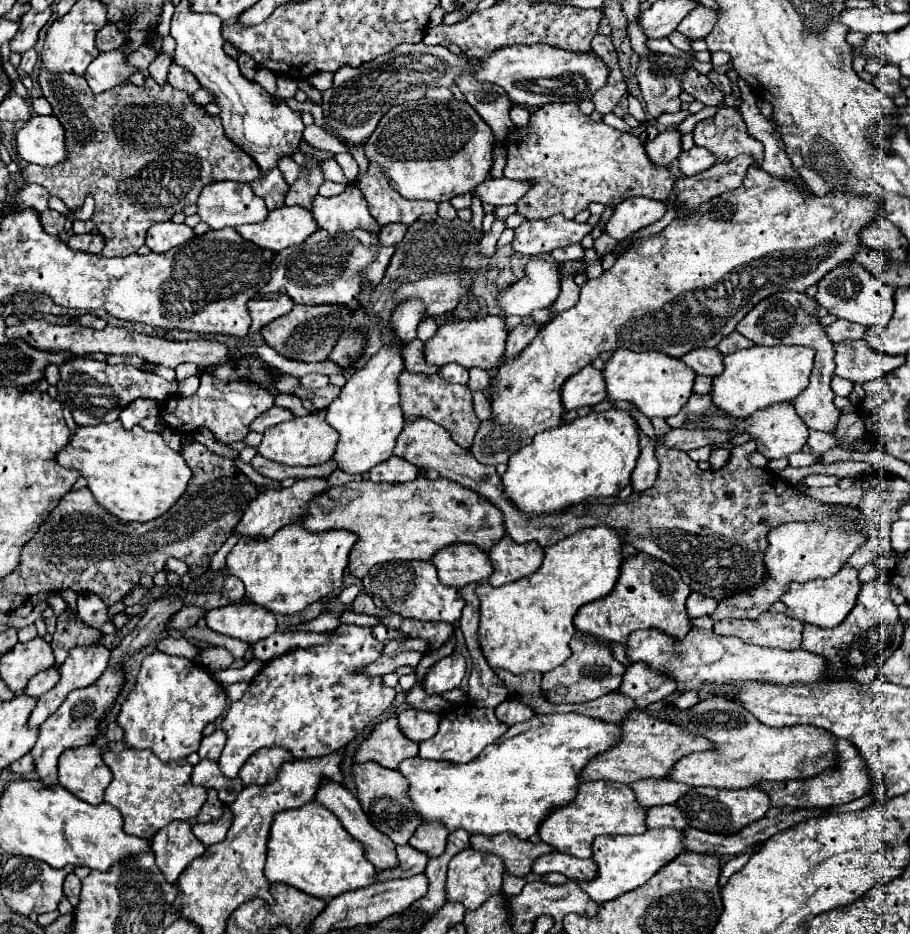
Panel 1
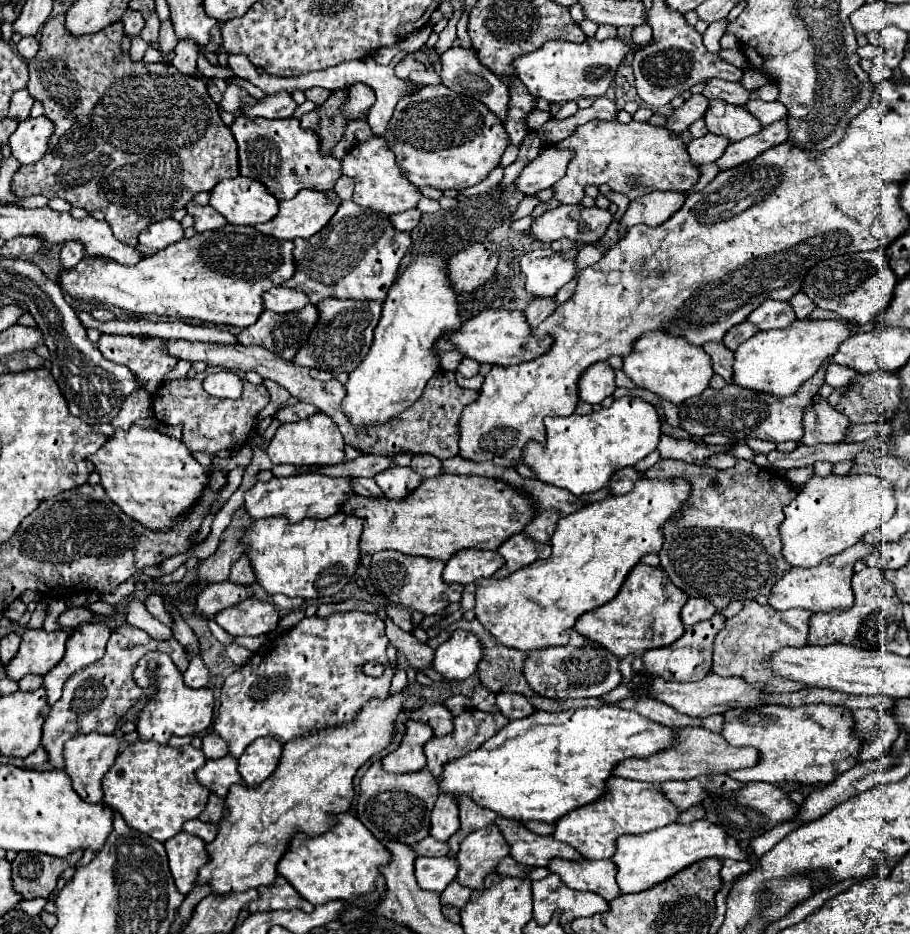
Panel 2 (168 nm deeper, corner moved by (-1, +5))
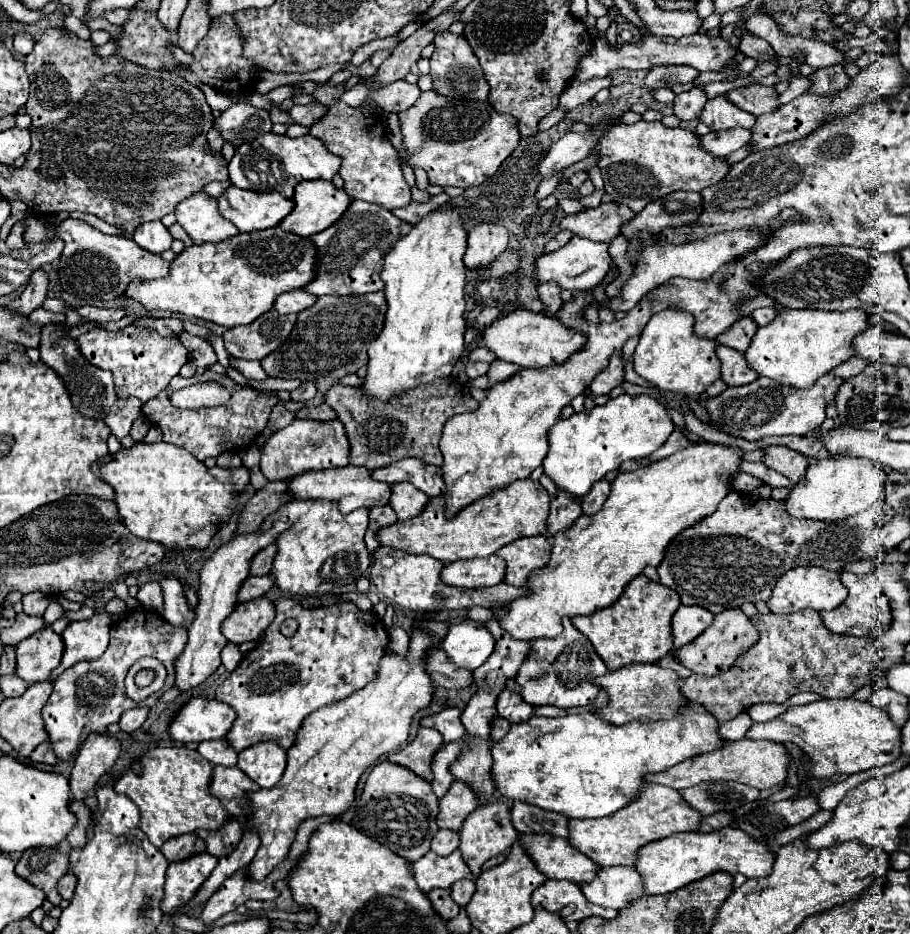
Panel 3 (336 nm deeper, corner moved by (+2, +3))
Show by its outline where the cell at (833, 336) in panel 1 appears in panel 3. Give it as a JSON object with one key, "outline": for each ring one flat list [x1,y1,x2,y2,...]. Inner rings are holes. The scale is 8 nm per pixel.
{"outline":[[825,374,811,388,799,390,793,386,779,386,771,378,757,378,755,382,739,388,727,388,717,398,705,398,705,406,711,414,711,424,717,424,731,436,745,440,759,440,763,436,805,436,825,420,827,404,835,402,835,394,843,384,841,378]]}

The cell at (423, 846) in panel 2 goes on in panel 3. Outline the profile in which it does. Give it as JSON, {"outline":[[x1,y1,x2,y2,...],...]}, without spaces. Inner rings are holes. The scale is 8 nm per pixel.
{"outline":[[439,830,431,842,431,850,439,856,447,856,459,848,459,834,453,830]]}

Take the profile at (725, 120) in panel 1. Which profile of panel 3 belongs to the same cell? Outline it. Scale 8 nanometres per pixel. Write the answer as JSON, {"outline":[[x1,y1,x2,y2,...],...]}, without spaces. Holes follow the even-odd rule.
{"outline":[[723,96,711,98,701,116,701,122,705,122,711,130,729,130,729,128,753,128,755,116,749,112,743,112,733,102,729,102]]}

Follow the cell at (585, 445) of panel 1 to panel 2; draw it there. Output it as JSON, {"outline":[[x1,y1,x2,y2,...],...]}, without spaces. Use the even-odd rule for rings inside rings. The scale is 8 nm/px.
{"outline":[[620,398,614,400,610,408,602,408,598,412,586,414,586,416,566,416,566,418,544,418,546,426,546,442,540,444,536,440,530,440,522,452,522,462,536,474,538,480,560,486,570,490,576,496,596,492,600,488,606,488,610,484,610,478,626,468,626,466,636,466,640,460,644,460,652,450,658,446,660,438,660,420,654,410,654,406,642,398]]}

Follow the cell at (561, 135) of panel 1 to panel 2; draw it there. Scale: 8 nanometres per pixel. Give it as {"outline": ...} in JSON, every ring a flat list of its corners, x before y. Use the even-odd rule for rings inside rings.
{"outline":[[592,120,578,126,568,138,554,144,554,148,570,148,576,152,566,174,552,186,554,198,560,204,580,204,586,186,598,188,608,184,614,192,636,200,652,190,690,190,700,176,698,168,690,162,680,136,670,134,666,128,650,126,648,122,620,124,618,120]]}

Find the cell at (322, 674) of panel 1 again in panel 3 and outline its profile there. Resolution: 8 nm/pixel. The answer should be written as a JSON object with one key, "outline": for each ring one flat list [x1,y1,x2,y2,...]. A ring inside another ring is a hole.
{"outline":[[277,598,277,616,265,630,261,644,247,652,229,678,217,688,217,700,233,706,237,720,227,734,235,750,257,742,275,742,289,750,303,720,317,708,343,700,375,678,379,658,389,636,379,616,359,610,353,602,337,602,321,608,303,608,295,598],[339,604,339,606,337,606],[285,618,295,618,299,630,293,638,279,632]]}

